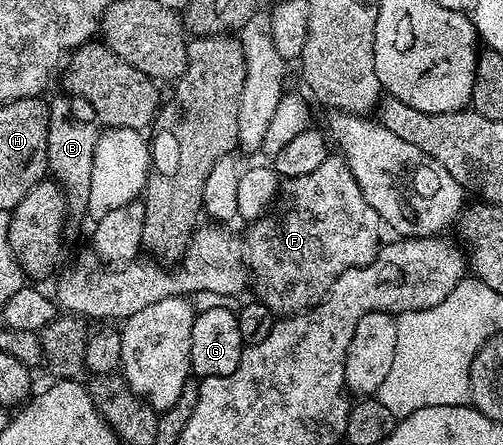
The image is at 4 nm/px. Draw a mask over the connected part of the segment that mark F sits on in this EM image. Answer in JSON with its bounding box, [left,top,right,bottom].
[243,154,383,318]

